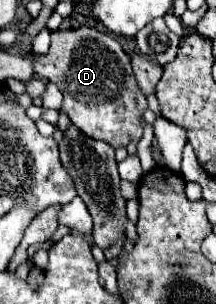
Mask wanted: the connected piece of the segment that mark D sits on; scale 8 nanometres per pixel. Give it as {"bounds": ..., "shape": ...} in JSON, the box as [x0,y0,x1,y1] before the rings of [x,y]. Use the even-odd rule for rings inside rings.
{"bounds":[27,27,147,149],"shape":[[[91,27],[59,29],[51,33],[51,47],[45,55],[33,51],[27,55],[33,57],[35,75],[55,83],[63,93],[61,109],[85,137],[105,141],[113,149],[143,137],[141,115],[147,109],[147,99],[137,87],[131,57],[121,49],[113,35]]]}

